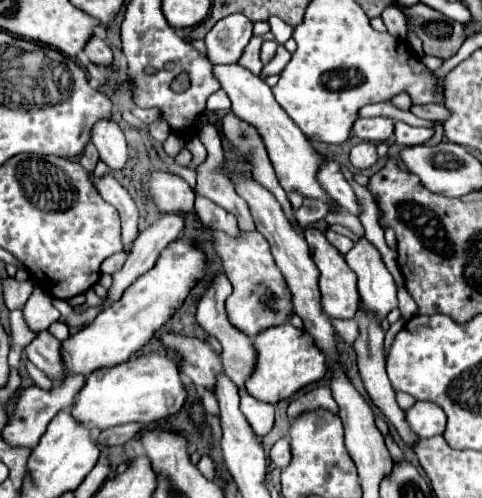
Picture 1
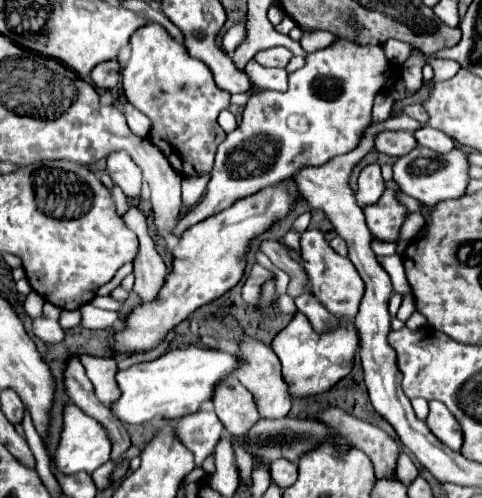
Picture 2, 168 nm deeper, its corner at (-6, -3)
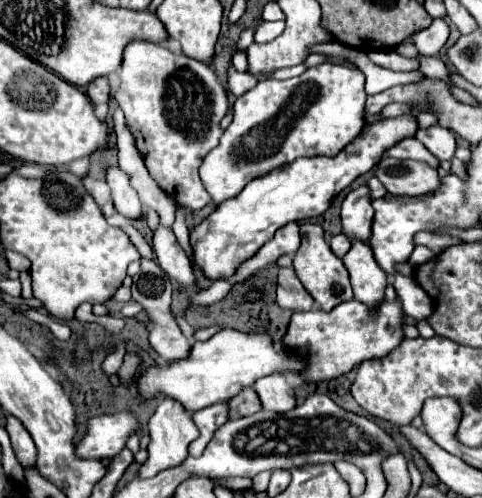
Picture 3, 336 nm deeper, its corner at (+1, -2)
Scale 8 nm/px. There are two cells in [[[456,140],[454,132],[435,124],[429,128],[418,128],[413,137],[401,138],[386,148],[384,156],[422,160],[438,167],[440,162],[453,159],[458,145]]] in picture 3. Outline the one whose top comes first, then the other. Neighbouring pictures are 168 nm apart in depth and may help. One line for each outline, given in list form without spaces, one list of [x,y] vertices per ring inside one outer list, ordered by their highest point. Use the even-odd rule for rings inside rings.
[[[435,124],[429,128],[418,128],[414,137],[440,162],[453,159],[458,144],[457,136],[451,130]]]
[[[414,136],[401,138],[399,142],[386,148],[384,156],[396,159],[415,159],[427,162],[428,165],[438,167],[440,160],[423,146]]]

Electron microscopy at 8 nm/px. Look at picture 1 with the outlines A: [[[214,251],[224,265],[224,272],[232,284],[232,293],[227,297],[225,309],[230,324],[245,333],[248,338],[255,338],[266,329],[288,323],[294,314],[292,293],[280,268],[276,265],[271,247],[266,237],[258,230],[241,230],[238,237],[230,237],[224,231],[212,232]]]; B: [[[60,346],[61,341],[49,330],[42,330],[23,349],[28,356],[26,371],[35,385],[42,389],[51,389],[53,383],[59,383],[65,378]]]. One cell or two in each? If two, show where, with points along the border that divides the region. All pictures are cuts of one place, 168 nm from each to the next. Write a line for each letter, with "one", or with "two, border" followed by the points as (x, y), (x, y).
A: one
B: two, border (28, 360), (41, 370), (53, 382)

